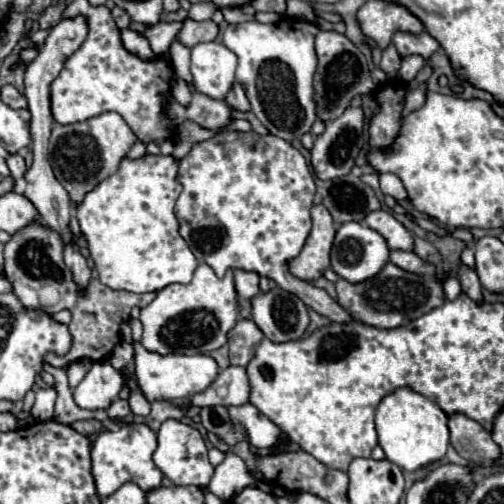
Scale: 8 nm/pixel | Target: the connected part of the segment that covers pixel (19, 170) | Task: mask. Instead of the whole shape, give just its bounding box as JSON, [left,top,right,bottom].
[8,155,26,177]

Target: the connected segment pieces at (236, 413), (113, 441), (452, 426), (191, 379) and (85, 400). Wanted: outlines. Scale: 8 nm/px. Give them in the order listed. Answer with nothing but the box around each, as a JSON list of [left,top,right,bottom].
[[228,403,284,449],[92,423,162,499],[448,415,500,463],[136,343,218,401],[74,361,124,409]]

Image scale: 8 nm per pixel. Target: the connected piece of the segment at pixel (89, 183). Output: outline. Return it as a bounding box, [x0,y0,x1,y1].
[48,113,136,205]

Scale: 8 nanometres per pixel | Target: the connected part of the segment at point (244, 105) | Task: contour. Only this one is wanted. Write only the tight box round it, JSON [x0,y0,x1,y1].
[226,83,250,111]

